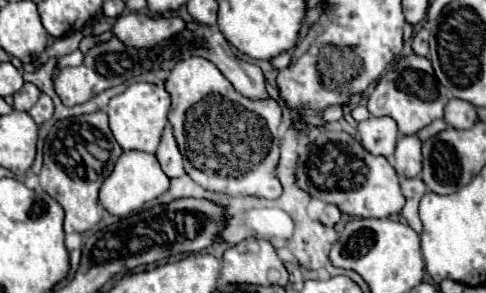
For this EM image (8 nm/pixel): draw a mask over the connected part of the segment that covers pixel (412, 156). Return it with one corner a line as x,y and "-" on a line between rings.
404,136
396,144
394,168
400,176
416,178
422,168
422,142
416,136

